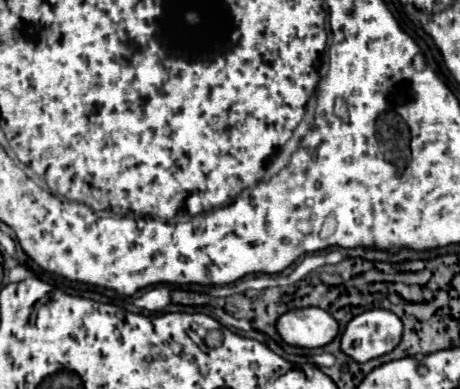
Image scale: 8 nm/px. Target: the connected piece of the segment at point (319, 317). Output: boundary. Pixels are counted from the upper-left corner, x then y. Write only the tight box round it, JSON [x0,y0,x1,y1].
[276,307,340,349]

